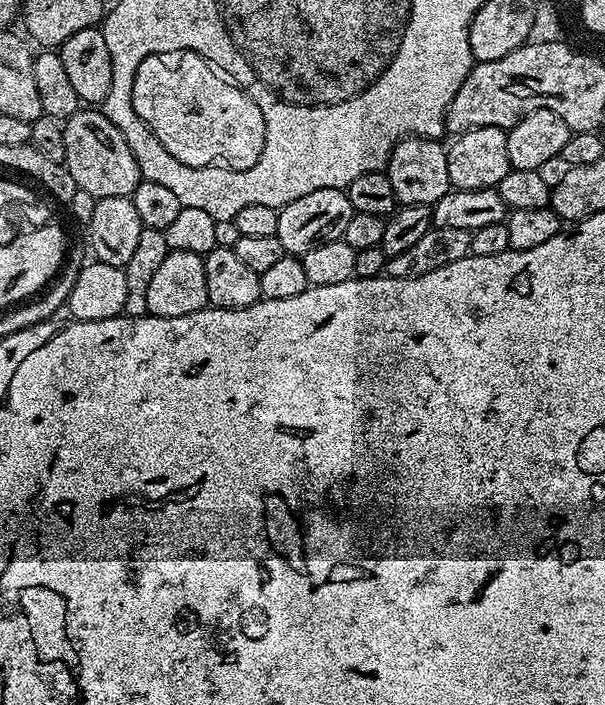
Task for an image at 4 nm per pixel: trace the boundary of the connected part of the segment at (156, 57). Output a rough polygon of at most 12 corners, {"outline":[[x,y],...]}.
{"outline":[[153,52],[138,118],[186,166],[262,158],[266,122],[199,52]]}

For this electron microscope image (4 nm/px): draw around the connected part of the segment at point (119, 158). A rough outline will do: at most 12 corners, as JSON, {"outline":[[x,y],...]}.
{"outline":[[100,110],[63,121],[63,165],[97,198],[141,182],[126,138]]}

